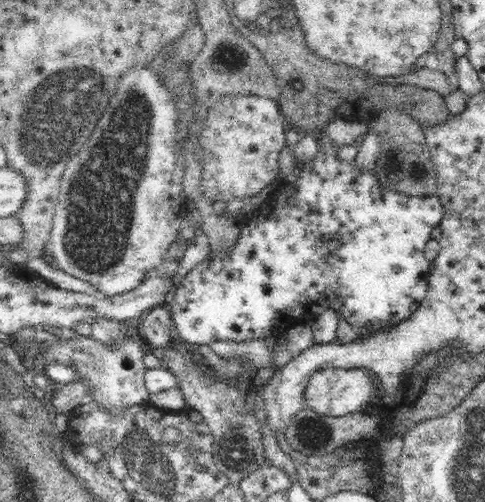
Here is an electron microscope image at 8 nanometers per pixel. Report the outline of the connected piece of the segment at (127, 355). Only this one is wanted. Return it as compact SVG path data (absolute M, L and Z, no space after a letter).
M76 336L70 340L64 340L64 346L44 346L42 354L42 364L72 364L74 372L80 372L82 380L90 382L90 400L96 404L104 406L106 410L124 410L130 406L138 406L146 400L150 400L150 392L146 388L146 372L148 368L144 366L142 358L148 352L146 342L140 338L136 342L128 340L122 344L122 338L110 344L102 344L94 338L84 338Z

